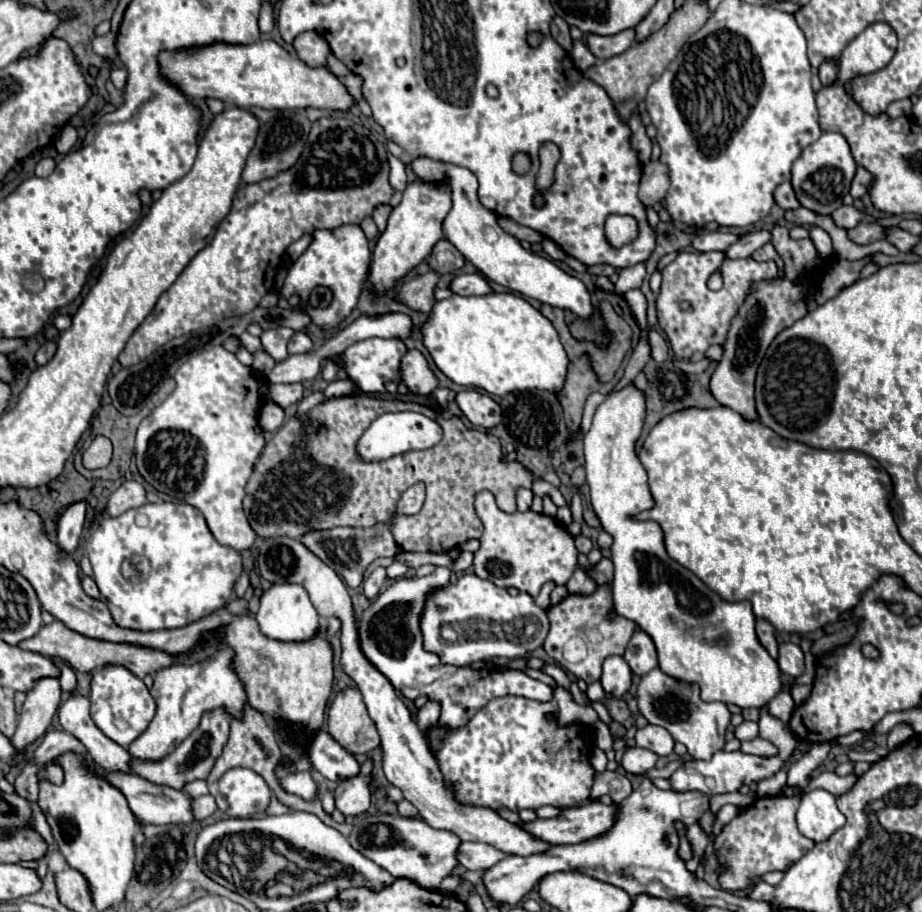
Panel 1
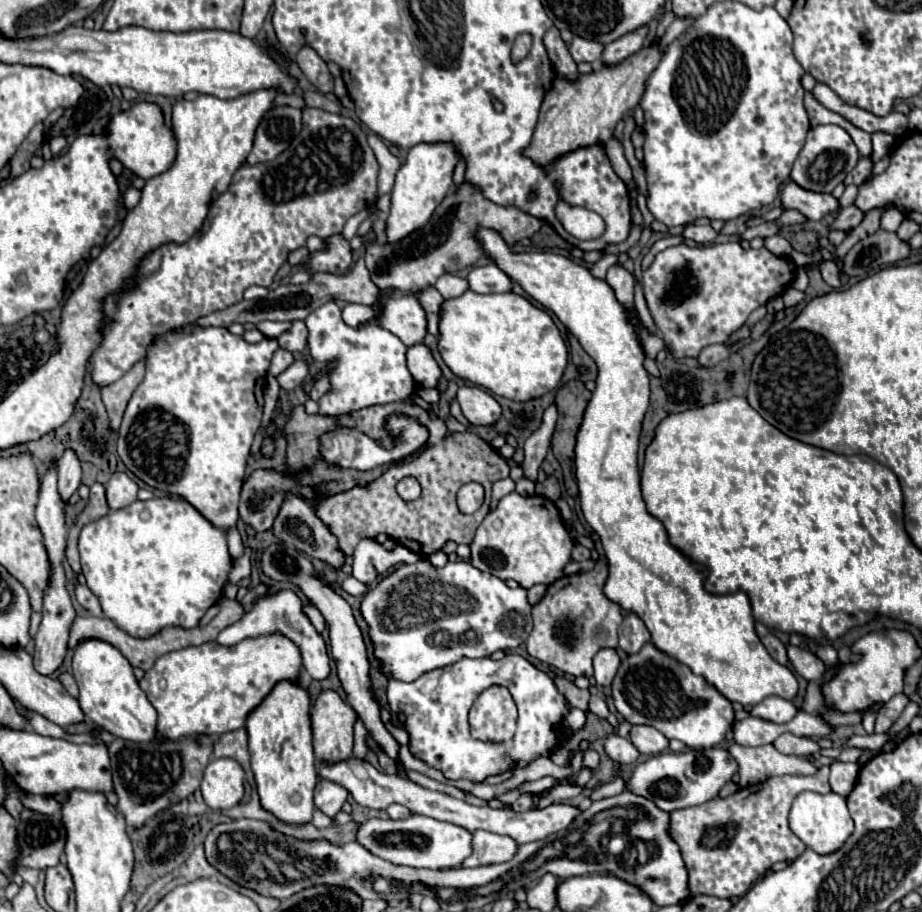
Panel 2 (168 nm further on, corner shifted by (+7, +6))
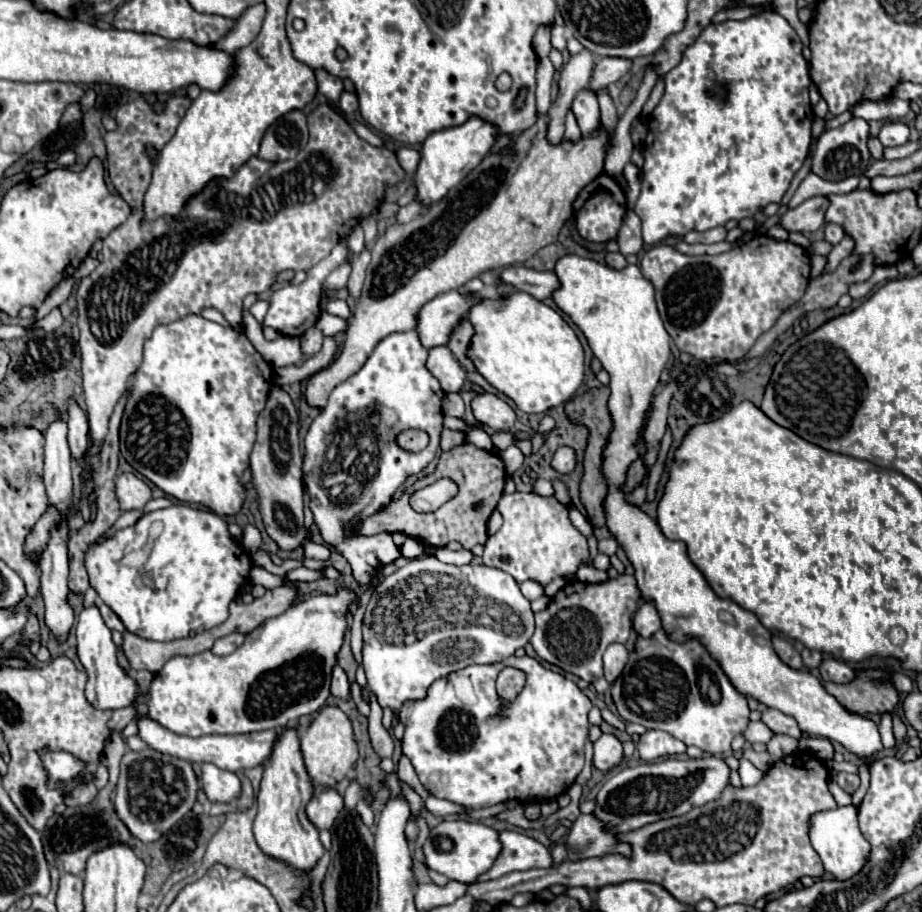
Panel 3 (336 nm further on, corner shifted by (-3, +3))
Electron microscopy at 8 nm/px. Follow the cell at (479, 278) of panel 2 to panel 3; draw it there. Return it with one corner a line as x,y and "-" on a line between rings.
508,267
502,271
500,283
512,283
518,291
526,291
538,301
546,301
552,297
556,289
560,289
560,281
556,273
532,271
526,267

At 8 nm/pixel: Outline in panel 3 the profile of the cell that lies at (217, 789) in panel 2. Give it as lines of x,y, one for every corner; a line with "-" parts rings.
202,763
202,789
212,803
234,801
240,793
240,779
236,773
218,769
216,765

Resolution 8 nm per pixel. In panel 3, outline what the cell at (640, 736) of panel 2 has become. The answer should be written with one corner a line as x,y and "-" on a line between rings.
646,731
638,745
636,745
640,759
644,761
654,761
658,757
668,757
668,755
682,755
686,751
686,745
672,735
664,731

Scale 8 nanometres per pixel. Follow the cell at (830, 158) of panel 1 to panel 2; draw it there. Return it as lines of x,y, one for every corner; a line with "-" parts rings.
836,124
814,126
814,128
810,128
810,132
806,136
806,144
804,144
802,152
798,154
798,160
794,162
790,176
804,190
830,194
840,182
844,182
846,174
856,166
858,158
860,158
860,154
856,150
856,144
852,142
850,134
844,128
840,128

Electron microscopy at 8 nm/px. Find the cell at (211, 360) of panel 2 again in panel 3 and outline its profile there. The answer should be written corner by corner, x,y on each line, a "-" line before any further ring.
186,315
174,323
160,325
154,329
152,337
144,343
144,359
130,381
130,389
128,389
130,395
126,399
126,407
124,407
124,415
122,415
122,423
120,423
120,453
138,473
148,477
156,487
160,487
164,493
176,497
178,501
202,503
218,515
236,515
244,503
244,487
238,483
238,479
244,473
244,469
248,467
248,457
250,457
252,445
256,441
256,419
258,419
258,413
264,409
270,387
272,387
272,367
254,349
254,345
248,341
244,331
236,331
232,327
222,327
200,315

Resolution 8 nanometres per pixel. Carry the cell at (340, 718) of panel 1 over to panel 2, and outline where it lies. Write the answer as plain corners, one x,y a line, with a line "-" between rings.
322,692
312,708
312,736
316,760
340,762
352,756
356,712
338,692

